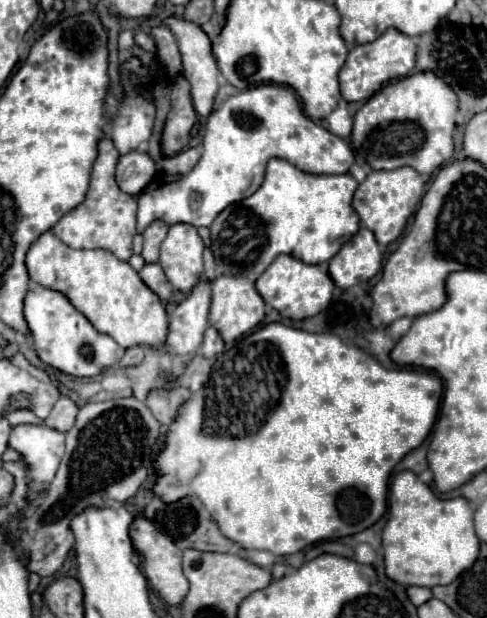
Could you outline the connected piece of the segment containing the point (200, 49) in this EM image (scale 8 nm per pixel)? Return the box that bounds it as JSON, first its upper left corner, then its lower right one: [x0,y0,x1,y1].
[164,17,218,117]

